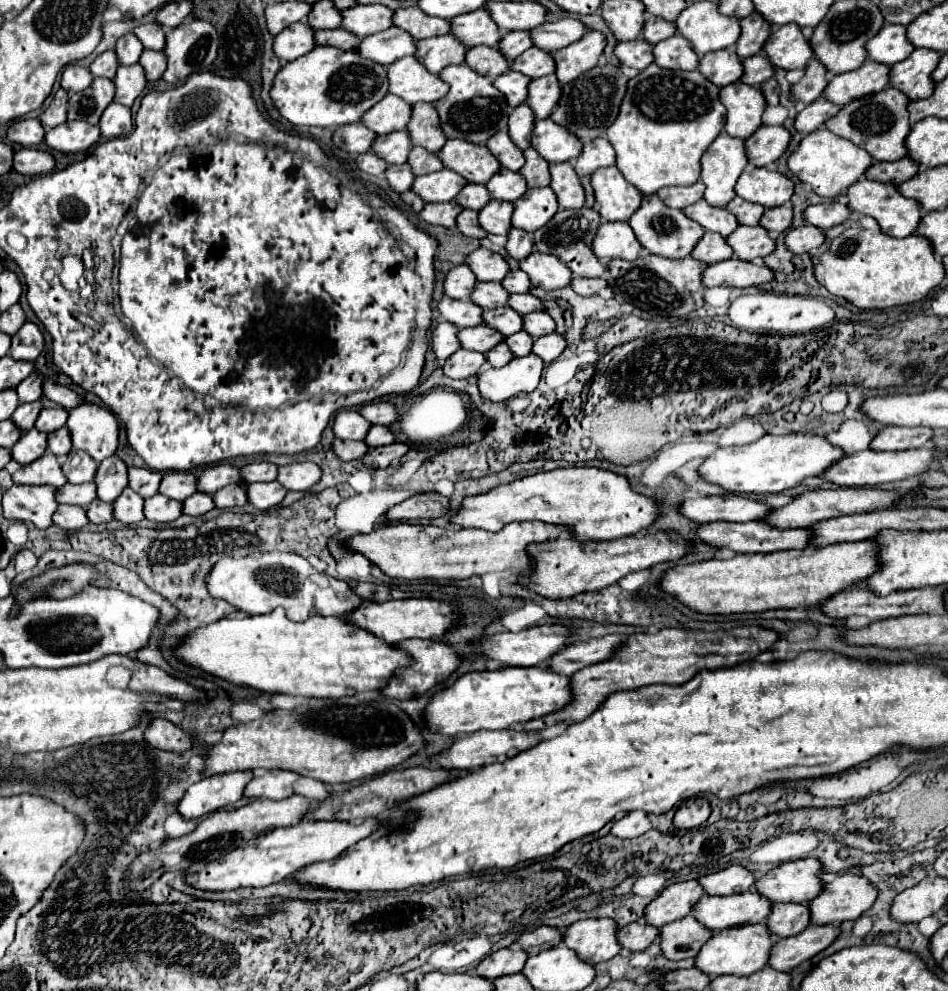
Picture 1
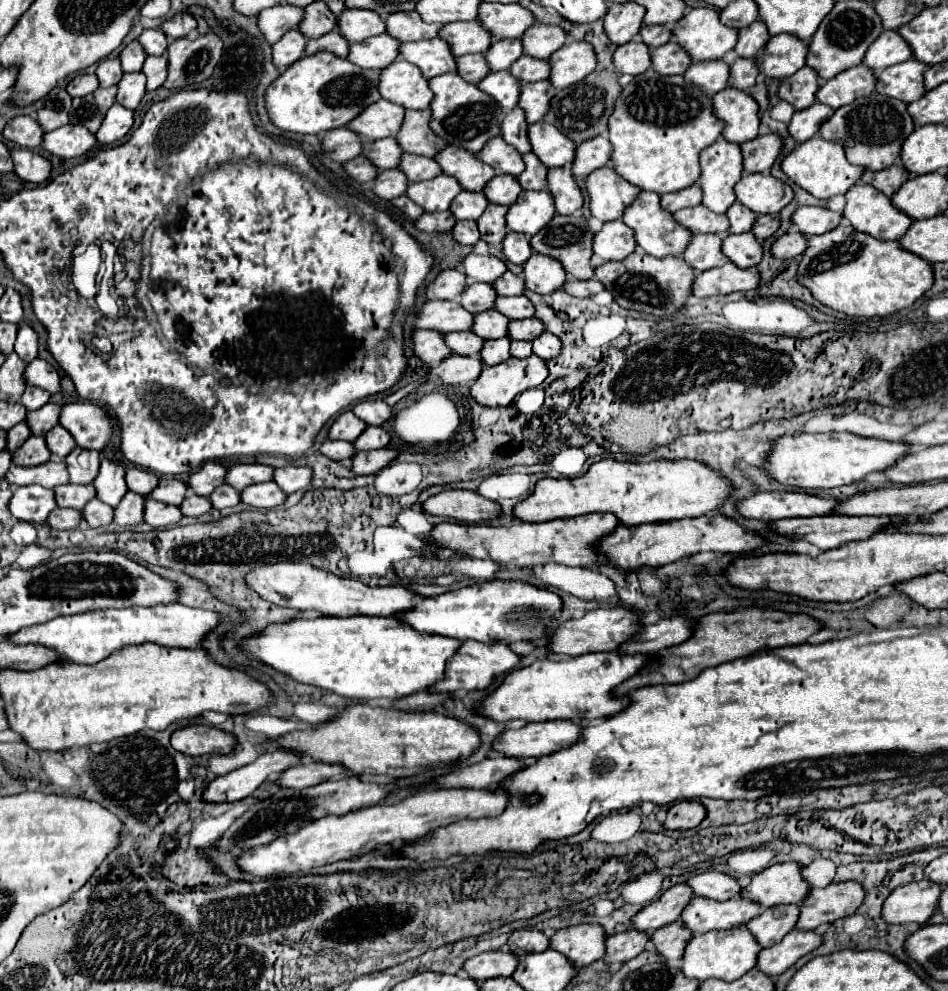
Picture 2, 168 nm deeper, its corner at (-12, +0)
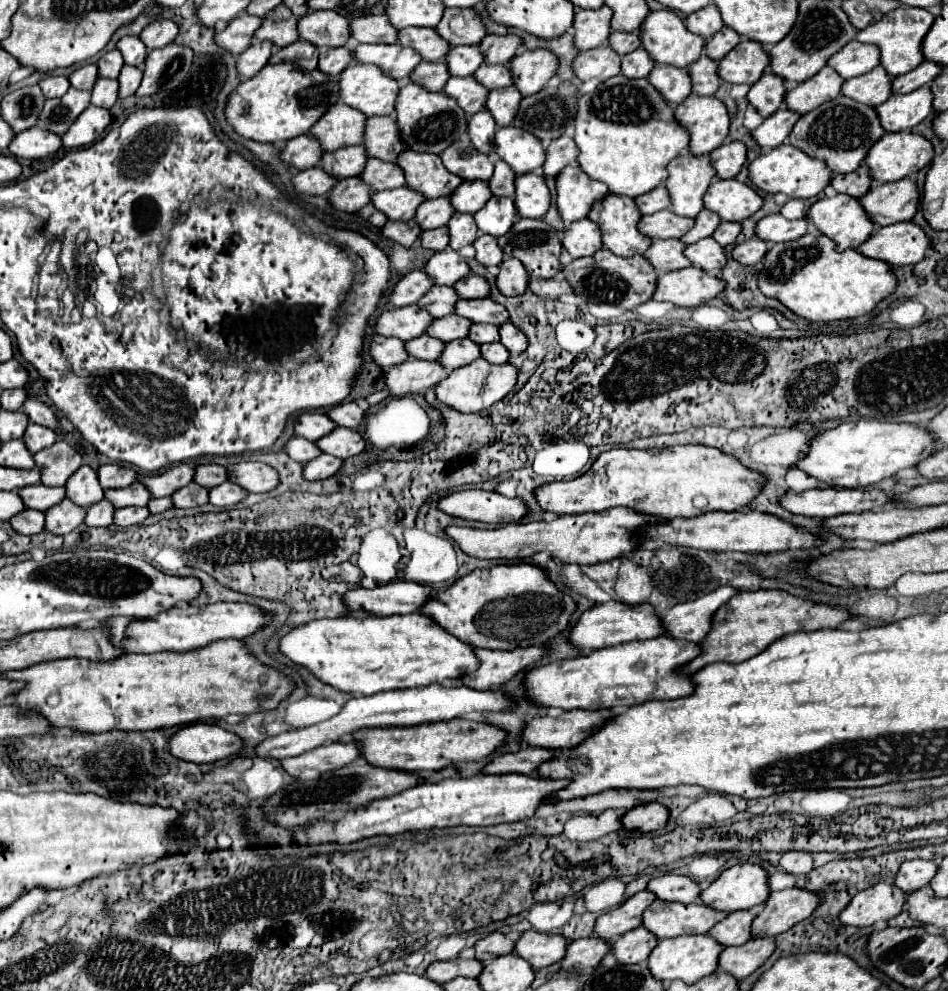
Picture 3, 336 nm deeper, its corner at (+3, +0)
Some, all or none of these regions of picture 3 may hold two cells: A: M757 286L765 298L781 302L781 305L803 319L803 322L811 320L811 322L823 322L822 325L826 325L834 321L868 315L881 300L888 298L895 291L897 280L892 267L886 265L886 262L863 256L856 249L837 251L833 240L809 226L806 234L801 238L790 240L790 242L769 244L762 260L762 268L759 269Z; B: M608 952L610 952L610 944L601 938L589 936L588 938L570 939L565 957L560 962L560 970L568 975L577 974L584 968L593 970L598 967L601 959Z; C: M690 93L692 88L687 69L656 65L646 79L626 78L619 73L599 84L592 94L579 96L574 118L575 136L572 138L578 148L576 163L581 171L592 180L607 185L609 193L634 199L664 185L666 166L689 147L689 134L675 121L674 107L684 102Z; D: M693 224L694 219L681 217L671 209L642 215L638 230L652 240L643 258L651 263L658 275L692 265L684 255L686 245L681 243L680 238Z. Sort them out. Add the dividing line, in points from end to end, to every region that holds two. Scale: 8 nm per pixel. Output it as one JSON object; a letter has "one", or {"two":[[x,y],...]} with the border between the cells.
{"A":"one","B":"one","C":{"two":[[645,80],[659,93],[673,107]]},"D":{"two":[[679,239],[677,237],[655,238],[652,241]]}}

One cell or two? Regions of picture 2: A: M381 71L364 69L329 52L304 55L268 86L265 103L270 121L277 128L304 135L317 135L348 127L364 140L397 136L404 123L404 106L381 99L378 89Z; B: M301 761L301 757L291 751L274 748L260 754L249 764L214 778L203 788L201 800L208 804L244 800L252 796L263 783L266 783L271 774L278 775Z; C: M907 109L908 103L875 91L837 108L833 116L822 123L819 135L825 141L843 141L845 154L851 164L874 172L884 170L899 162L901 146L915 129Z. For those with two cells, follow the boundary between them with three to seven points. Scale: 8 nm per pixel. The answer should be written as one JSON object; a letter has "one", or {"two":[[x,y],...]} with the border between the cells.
{"A":{"two":[[381,99],[368,105],[348,126]]},"B":"one","C":"one"}

